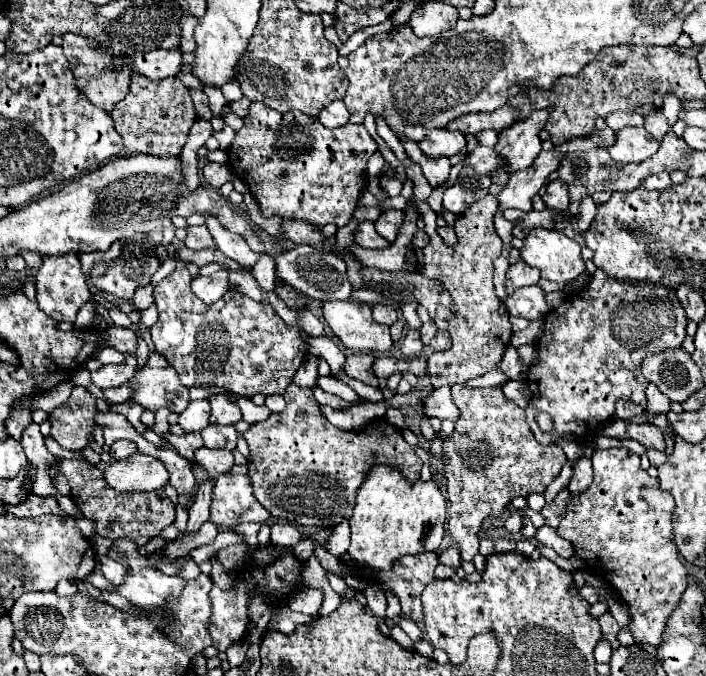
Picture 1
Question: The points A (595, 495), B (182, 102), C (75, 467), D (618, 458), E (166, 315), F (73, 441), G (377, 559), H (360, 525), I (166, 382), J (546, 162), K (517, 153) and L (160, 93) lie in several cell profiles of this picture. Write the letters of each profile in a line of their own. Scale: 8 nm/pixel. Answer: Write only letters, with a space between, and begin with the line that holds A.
A D
B L
C
E
F
G H
I
J
K

